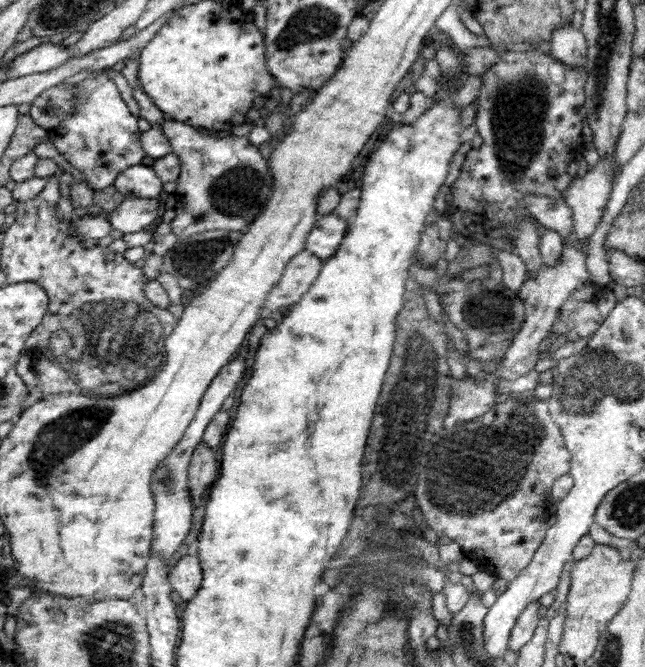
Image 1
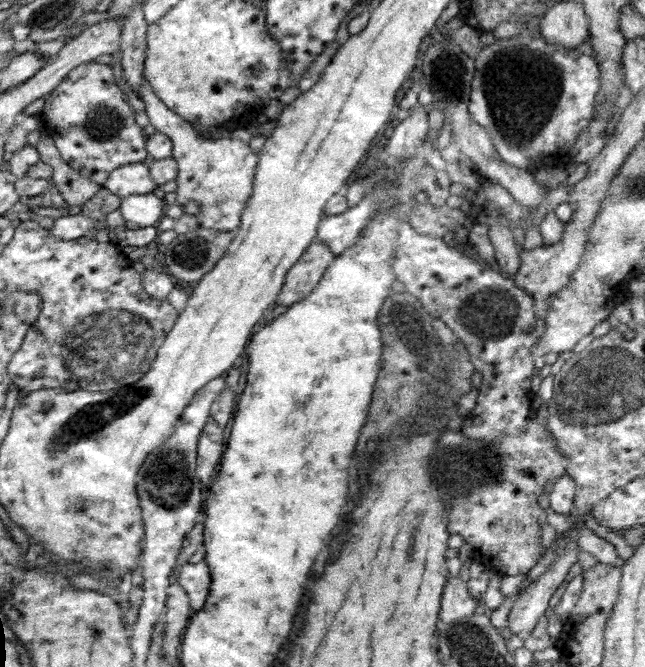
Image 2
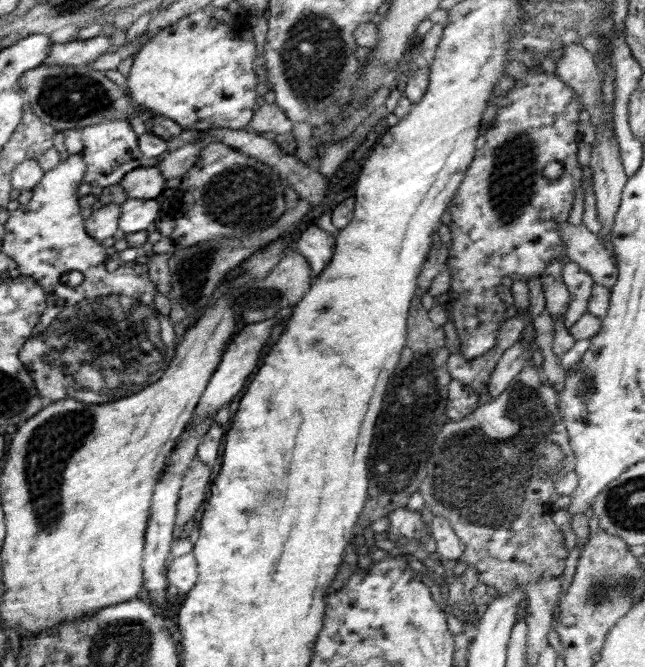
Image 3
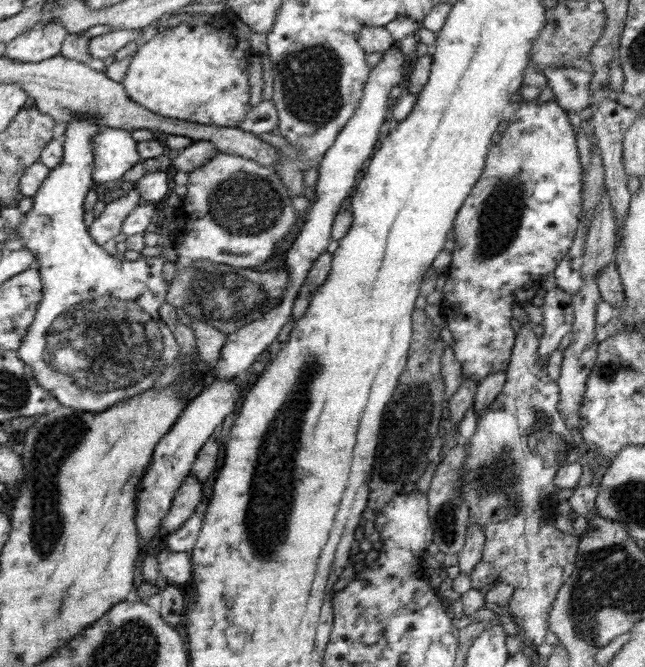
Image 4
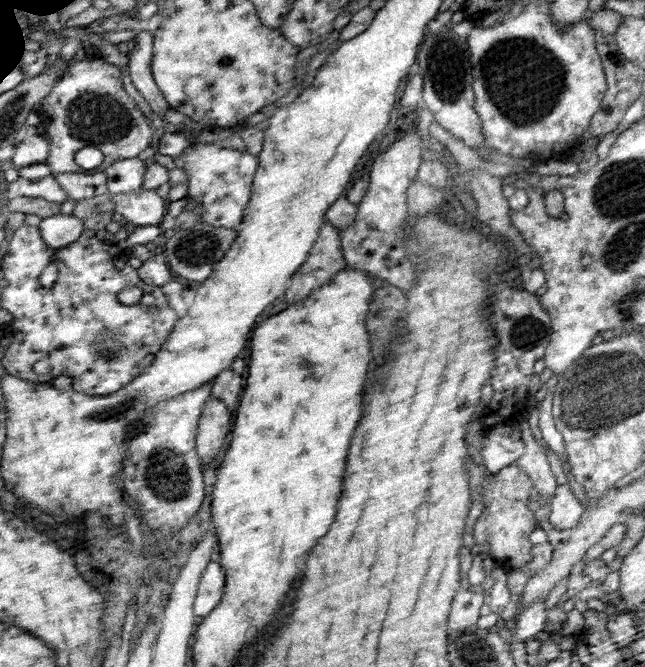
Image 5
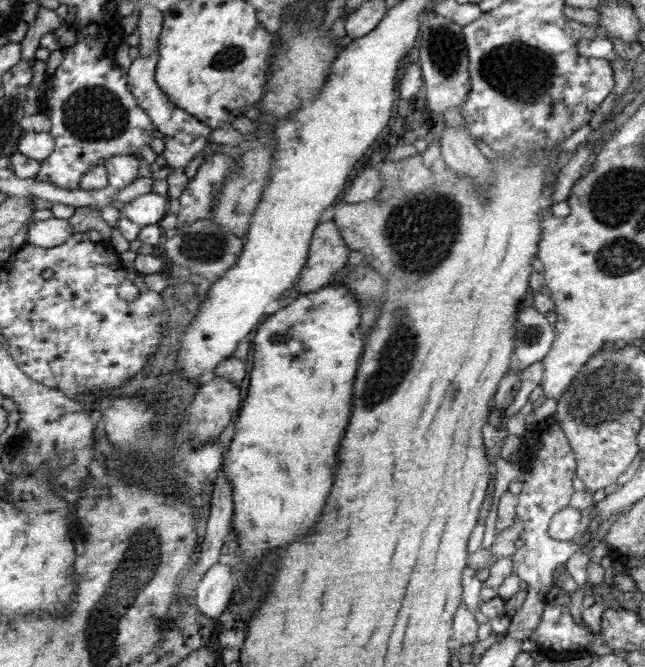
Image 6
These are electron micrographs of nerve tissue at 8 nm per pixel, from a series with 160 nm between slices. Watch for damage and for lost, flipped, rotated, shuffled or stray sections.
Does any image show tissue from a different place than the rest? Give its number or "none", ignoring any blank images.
none

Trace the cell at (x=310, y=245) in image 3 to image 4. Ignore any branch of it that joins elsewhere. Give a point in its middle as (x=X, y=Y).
(x=322, y=269)

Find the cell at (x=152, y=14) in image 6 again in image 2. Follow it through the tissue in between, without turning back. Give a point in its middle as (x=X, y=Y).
(x=218, y=174)

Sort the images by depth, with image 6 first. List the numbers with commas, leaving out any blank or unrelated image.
6, 5, 2, 1, 3, 4

